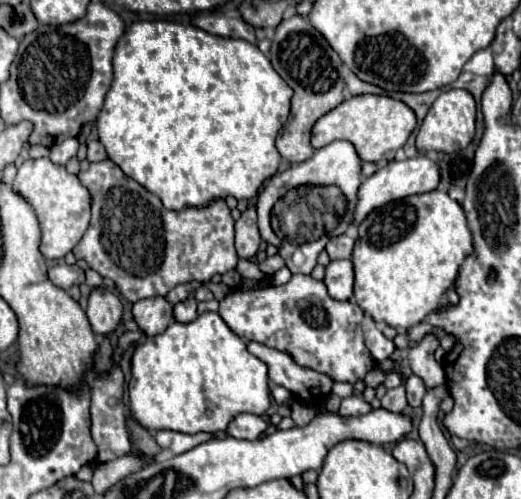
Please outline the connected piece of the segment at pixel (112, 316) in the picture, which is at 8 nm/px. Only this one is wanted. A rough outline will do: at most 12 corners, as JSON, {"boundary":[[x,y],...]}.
{"boundary":[[93,288],[87,318],[97,336],[121,322],[121,300]]}

